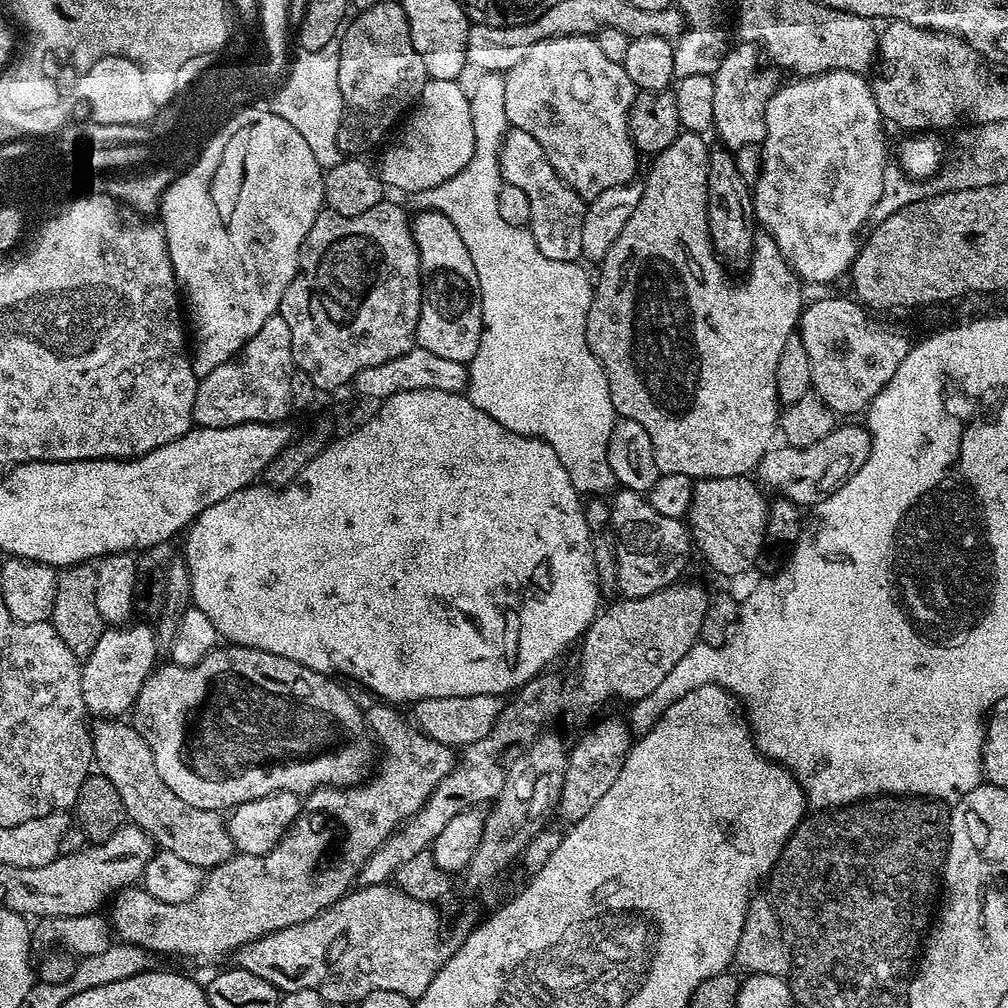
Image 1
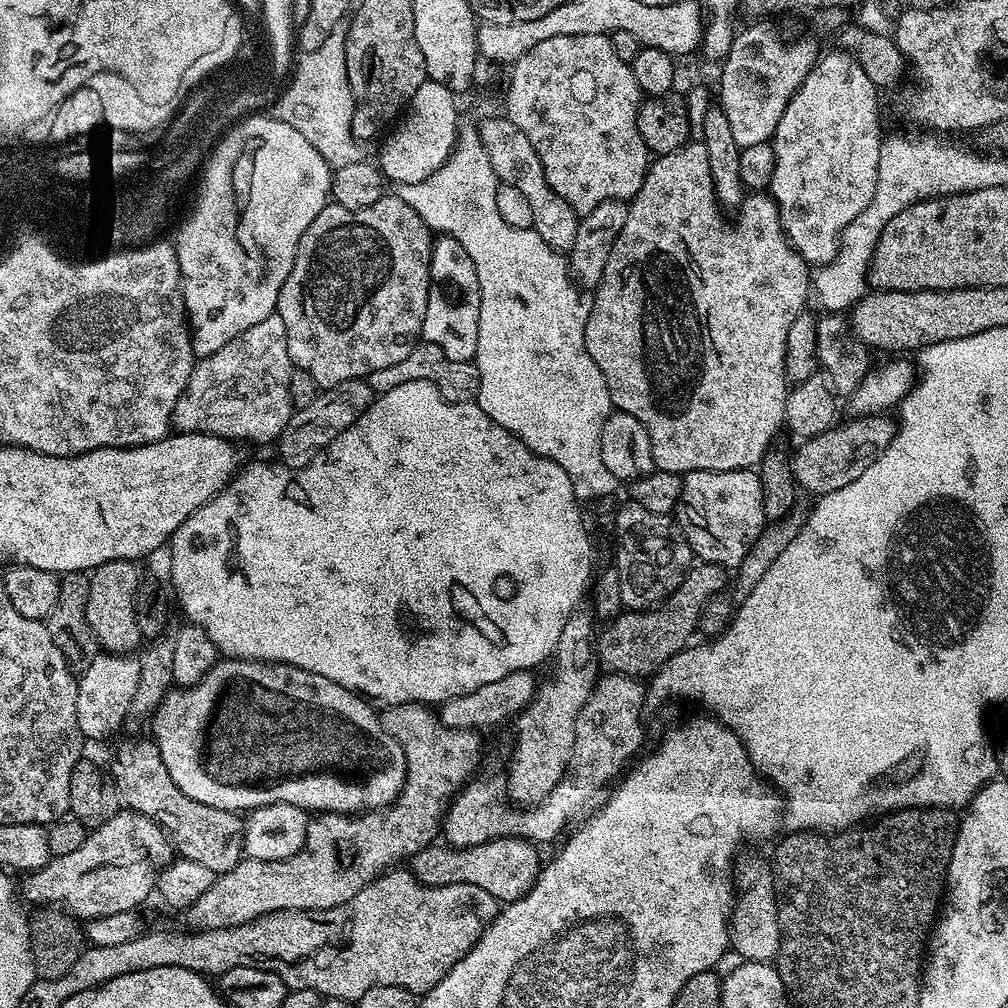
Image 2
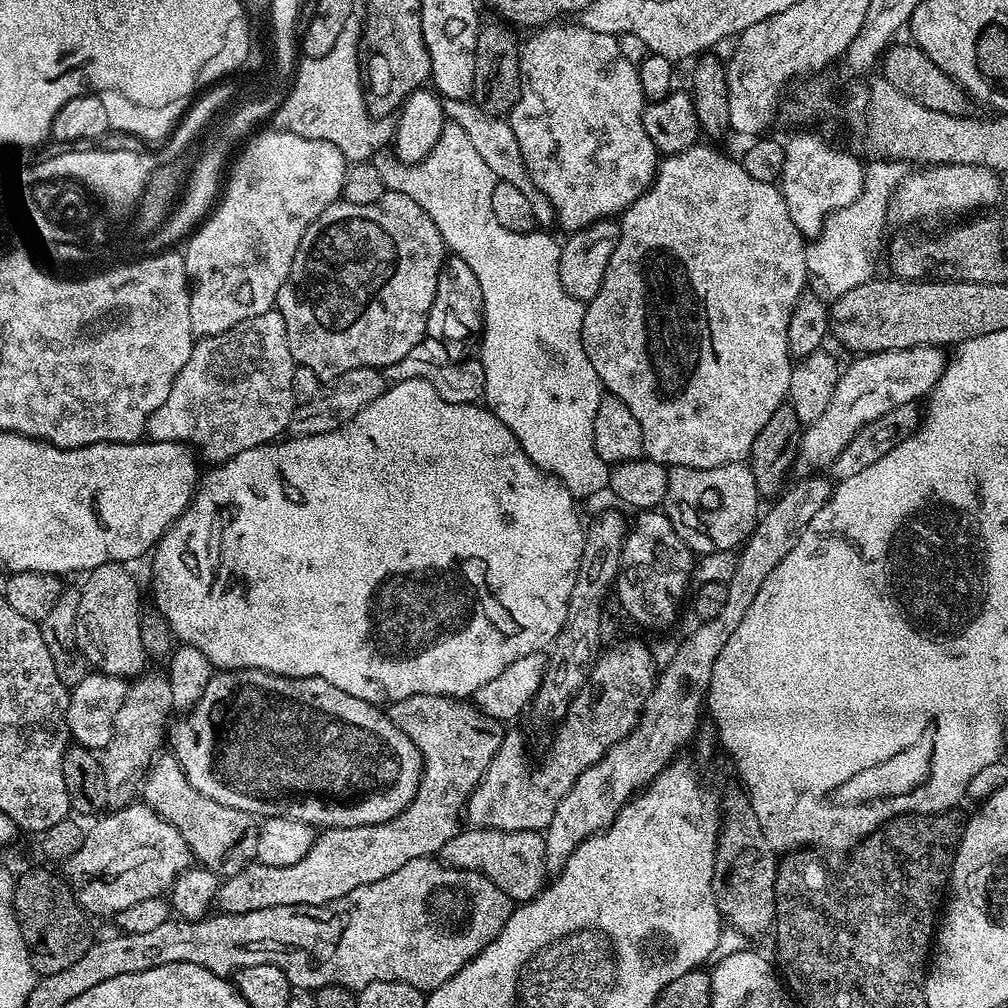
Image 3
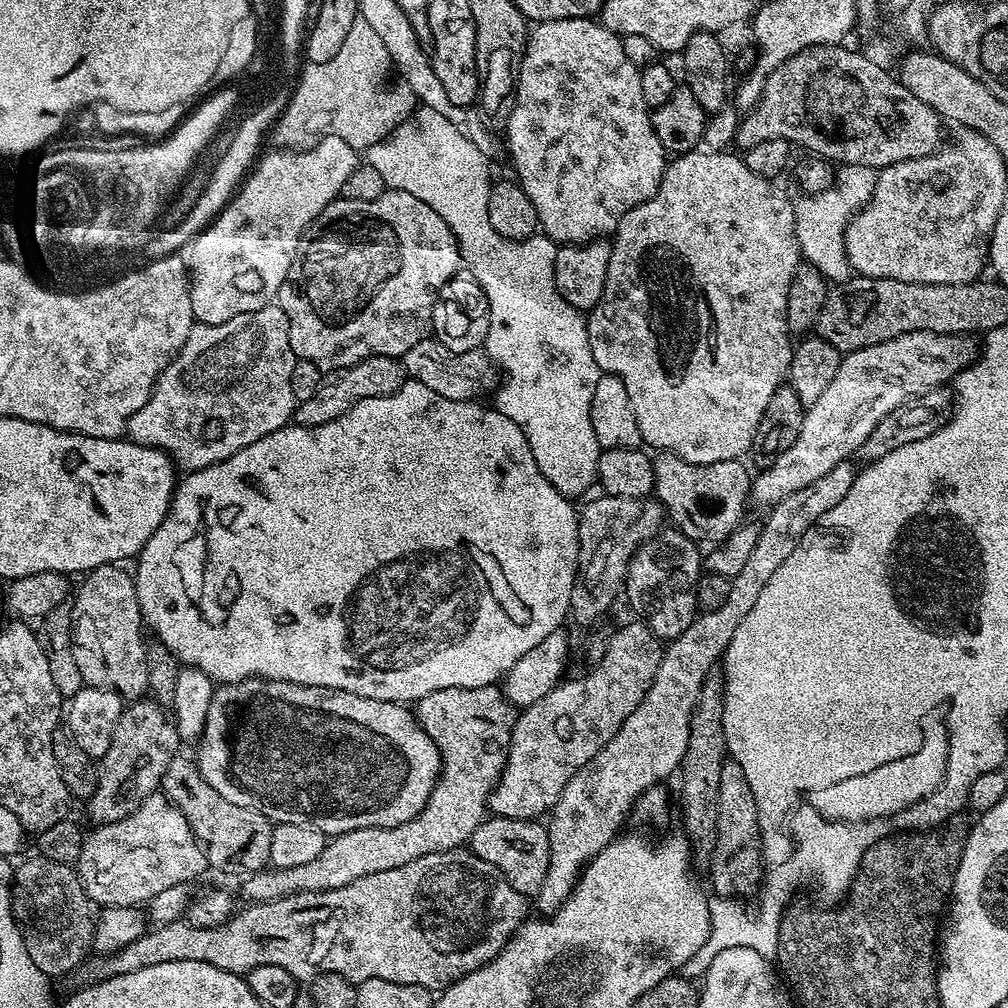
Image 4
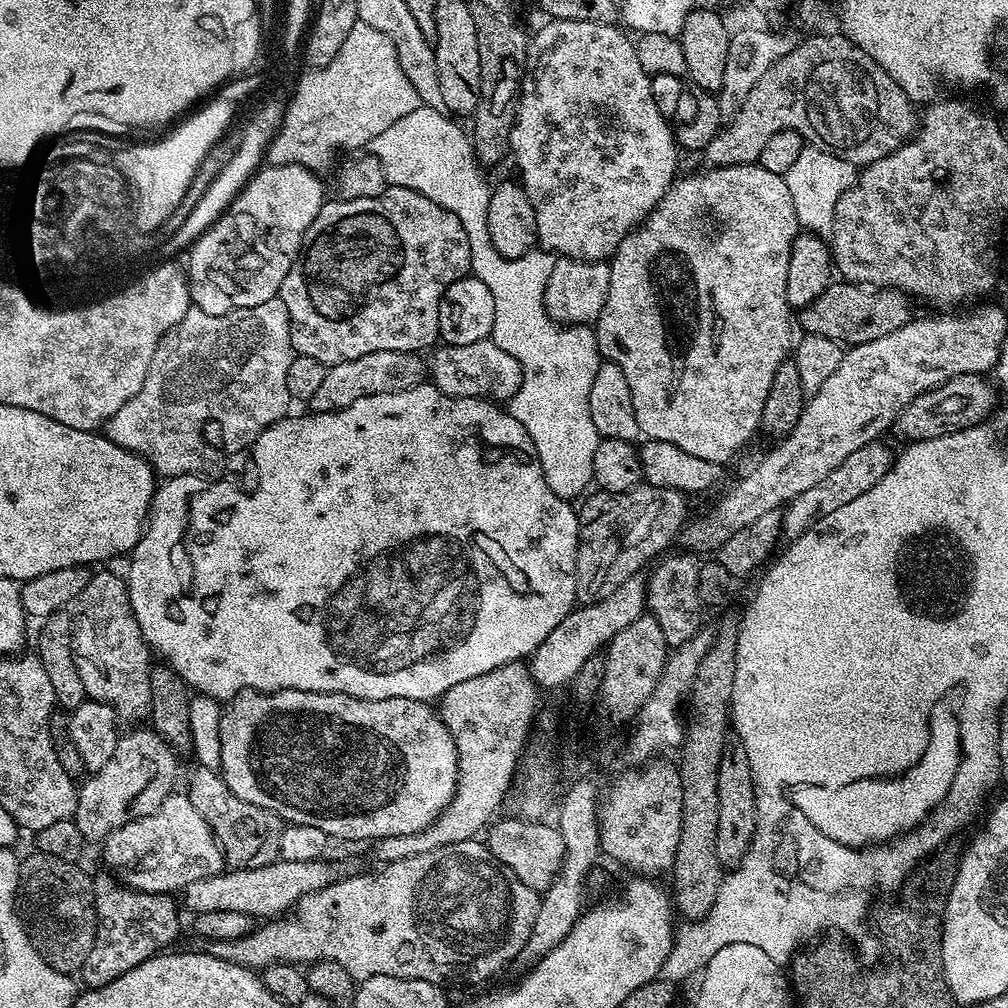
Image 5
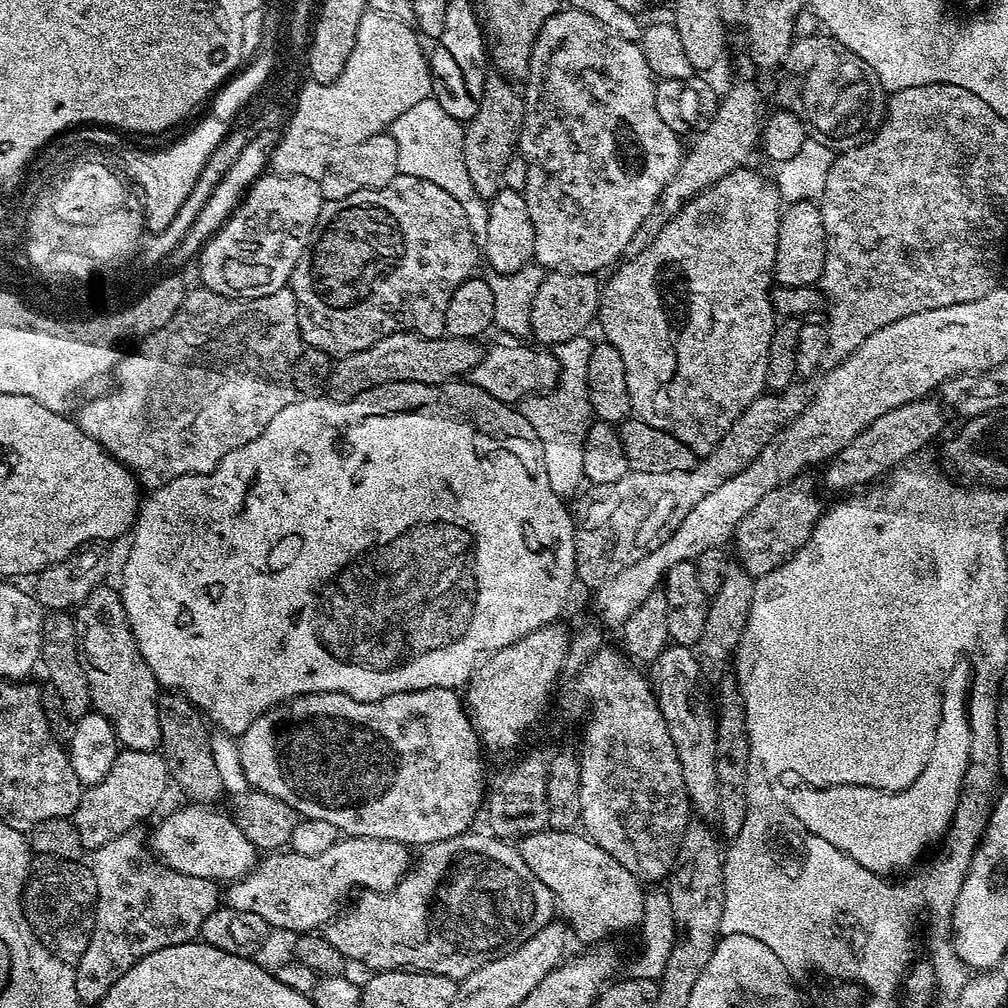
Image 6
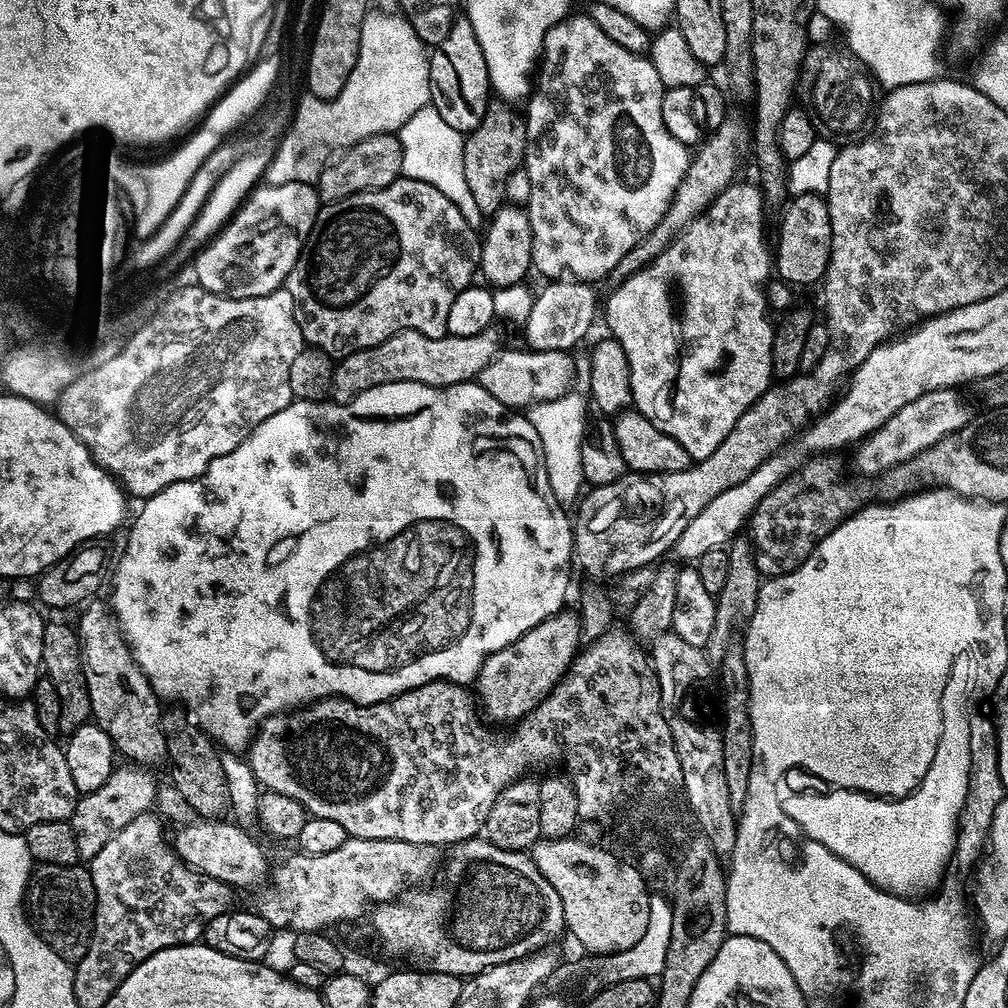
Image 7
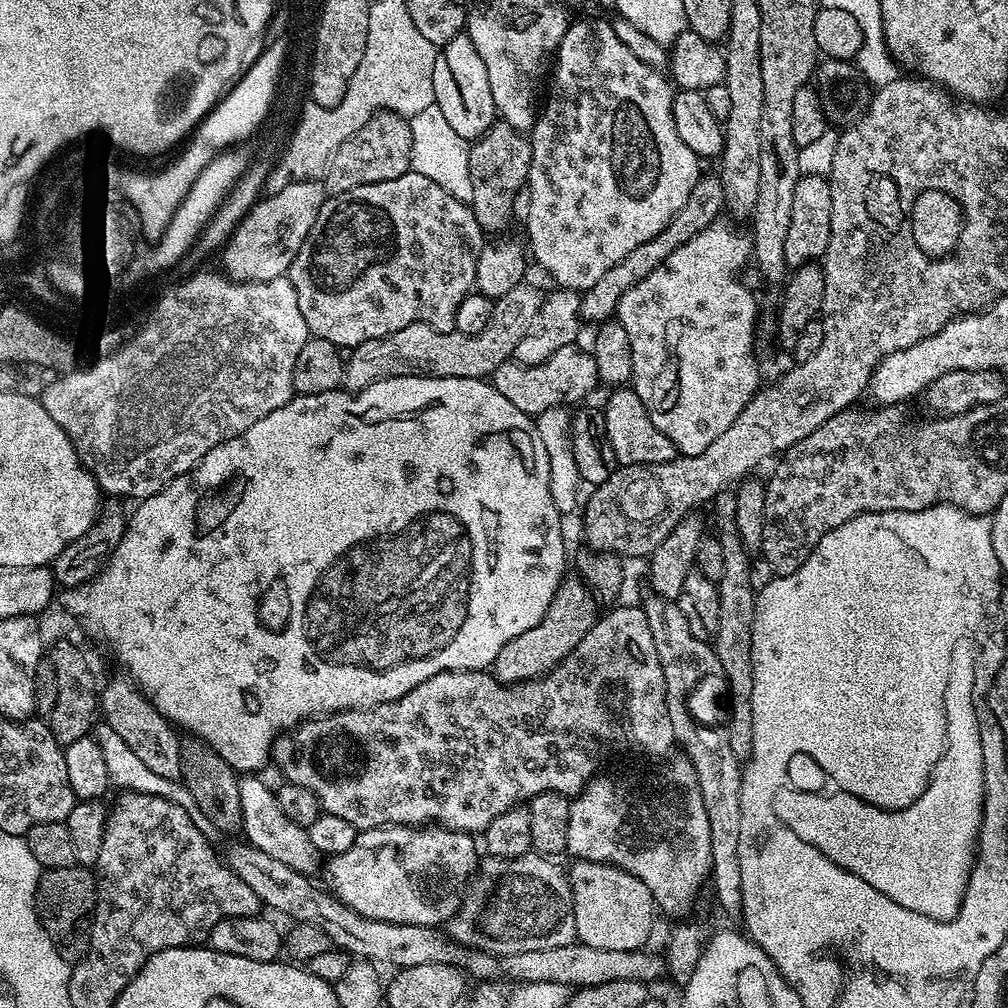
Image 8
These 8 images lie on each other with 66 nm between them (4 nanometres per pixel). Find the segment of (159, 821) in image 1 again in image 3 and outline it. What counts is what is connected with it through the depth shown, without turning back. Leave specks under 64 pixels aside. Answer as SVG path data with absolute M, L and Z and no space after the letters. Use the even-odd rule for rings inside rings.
M156 756L143 779L142 800L159 816L171 822L182 838L186 838L186 846L192 852L195 863L210 869L217 876L233 876L255 861L260 833L257 817L250 812L234 810L234 806L222 806L214 802L214 798L206 798L206 794L198 794L198 790L190 786L175 756Z

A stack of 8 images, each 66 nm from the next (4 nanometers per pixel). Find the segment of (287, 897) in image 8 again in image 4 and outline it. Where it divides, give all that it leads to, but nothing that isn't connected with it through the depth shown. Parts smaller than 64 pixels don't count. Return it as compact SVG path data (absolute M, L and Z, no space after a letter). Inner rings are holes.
M163 794L146 798L132 814L121 821L101 824L92 830L92 833L89 831L84 837L81 856L74 863L74 867L80 875L88 899L101 909L147 905L148 900L154 898L154 894L170 890L170 886L191 885L192 880L198 879L204 871L209 871L204 845L192 833L183 814Z

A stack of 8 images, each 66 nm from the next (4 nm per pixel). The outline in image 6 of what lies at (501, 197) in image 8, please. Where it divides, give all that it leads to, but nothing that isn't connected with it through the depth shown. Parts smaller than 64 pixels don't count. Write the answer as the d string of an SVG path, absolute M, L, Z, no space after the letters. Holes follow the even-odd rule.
M489 75L484 81L484 97L478 106L478 114L467 121L464 128L464 161L466 174L474 182L474 190L484 201L491 202L505 183L504 171L512 164L520 142L520 129L524 127L524 101L499 75Z

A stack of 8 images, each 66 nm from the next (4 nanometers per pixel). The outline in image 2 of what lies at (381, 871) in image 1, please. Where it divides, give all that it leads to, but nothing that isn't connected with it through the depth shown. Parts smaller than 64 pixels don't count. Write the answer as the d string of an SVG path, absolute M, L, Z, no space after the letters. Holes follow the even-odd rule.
M696 562L682 578L680 585L655 608L621 611L615 620L603 625L604 632L602 628L595 641L594 652L599 667L612 674L637 678L655 673L674 654L689 647L693 639L692 631L697 631L700 622L702 605L712 596L721 595L725 591L724 583L727 580L729 583L729 573L717 564Z

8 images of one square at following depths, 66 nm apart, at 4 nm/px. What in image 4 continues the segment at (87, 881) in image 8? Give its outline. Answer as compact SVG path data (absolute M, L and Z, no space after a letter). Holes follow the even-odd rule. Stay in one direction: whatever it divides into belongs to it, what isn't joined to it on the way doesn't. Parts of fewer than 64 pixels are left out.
M32 854L29 860L23 860L19 861L20 865L15 865L12 877L12 912L16 916L16 923L20 925L20 933L24 935L26 950L30 958L34 958L34 966L38 966L38 970L50 978L64 976L67 972L75 973L89 959L94 948L98 919L94 905L88 899L80 875L73 865L54 862L39 854Z

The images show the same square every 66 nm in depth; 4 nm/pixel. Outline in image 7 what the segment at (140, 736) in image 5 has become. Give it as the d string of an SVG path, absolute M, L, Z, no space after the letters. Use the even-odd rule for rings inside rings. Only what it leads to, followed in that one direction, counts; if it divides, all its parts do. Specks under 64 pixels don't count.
M138 768L115 769L110 778L98 790L83 793L76 801L69 816L69 824L76 840L79 859L90 862L99 850L106 846L115 832L115 828L128 825L134 818L149 811L155 803L157 783Z

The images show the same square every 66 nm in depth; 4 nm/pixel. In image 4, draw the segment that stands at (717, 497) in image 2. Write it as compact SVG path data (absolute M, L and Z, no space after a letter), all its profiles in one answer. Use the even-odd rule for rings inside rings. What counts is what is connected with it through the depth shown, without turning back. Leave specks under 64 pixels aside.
M660 452L652 461L654 466L654 496L664 506L669 521L672 520L678 531L691 540L703 542L709 540L709 545L715 546L727 538L735 528L740 527L745 519L744 507L750 504L753 477L748 476L749 465L740 460L727 460L713 464L695 464L686 462L673 452Z

